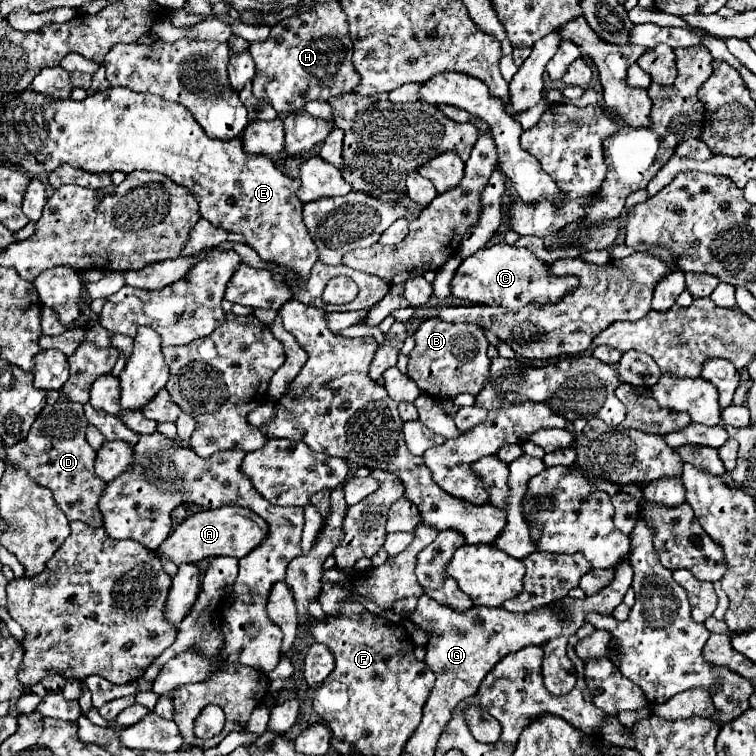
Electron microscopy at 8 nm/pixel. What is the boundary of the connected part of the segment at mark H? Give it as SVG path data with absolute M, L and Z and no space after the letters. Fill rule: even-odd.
M338 1L332 3L322 3L314 5L304 13L298 13L294 17L284 19L280 25L272 27L272 33L266 41L254 41L248 47L248 53L252 55L256 63L256 75L252 79L252 89L254 95L268 105L272 105L278 115L286 113L298 113L304 109L308 101L328 101L330 97L338 97L344 93L350 93L356 89L360 77L358 71L354 69L352 63L352 41L348 35L348 25L346 25L346 13L342 11Z

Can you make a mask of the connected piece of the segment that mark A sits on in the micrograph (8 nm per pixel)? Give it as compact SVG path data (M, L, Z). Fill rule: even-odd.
M220 507L186 517L156 549L156 555L176 565L198 563L206 557L220 557L220 555L230 555L240 559L248 555L252 549L256 549L266 539L266 535L268 535L268 523L262 517L258 517L254 511L246 507Z

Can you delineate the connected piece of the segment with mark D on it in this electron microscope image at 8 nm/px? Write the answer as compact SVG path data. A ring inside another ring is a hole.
M58 401L56 405L46 405L30 427L26 439L18 441L18 445L6 447L6 467L26 469L32 481L38 481L38 485L48 487L54 495L56 505L62 509L68 521L86 521L88 525L104 527L102 513L98 509L98 499L106 489L106 483L94 473L96 451L88 445L84 437L86 425L88 421L80 403Z

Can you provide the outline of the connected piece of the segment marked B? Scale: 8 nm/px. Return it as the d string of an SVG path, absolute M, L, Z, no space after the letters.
M438 317L424 319L420 327L412 333L416 347L408 355L408 375L416 385L434 399L450 399L458 393L478 393L490 369L490 359L486 355L488 341L484 329L476 323L448 323Z

